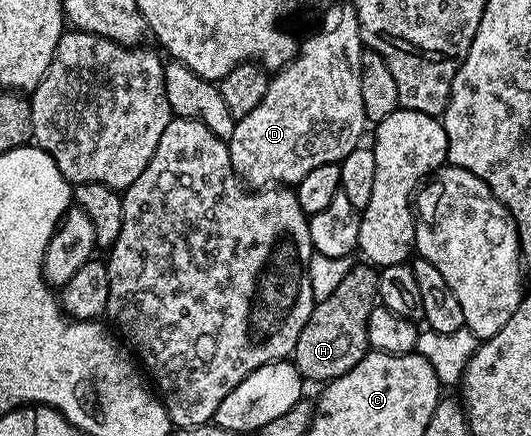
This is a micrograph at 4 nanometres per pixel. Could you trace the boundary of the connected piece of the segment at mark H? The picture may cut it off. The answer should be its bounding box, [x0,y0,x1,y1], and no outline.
[293,264,379,383]

